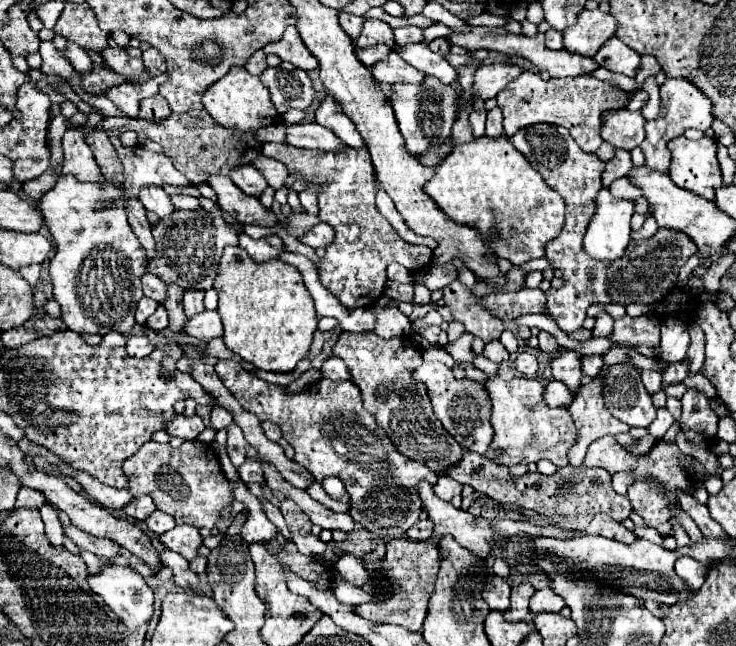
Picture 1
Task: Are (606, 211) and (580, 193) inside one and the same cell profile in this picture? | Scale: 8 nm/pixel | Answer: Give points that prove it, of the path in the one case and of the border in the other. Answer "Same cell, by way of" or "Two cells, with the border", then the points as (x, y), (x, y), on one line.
Two cells, with the border (603, 188), (596, 197), (596, 214), (591, 218), (590, 224), (586, 229), (583, 248), (592, 257), (592, 261), (611, 264)

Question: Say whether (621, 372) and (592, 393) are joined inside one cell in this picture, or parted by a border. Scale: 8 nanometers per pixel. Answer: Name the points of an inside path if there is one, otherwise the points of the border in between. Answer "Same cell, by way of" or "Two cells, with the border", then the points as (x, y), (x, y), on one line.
Two cells, with the border (599, 376), (603, 380), (603, 400), (606, 409), (616, 419), (619, 419), (621, 422), (624, 422), (625, 424), (628, 424), (631, 428)

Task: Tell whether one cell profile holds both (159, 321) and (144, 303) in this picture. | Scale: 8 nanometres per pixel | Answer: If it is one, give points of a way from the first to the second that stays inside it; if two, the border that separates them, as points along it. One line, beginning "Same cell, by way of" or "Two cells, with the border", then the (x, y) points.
Two cells, with the border (145, 326), (148, 317), (150, 317), (150, 315), (153, 315), (156, 312), (158, 304)

